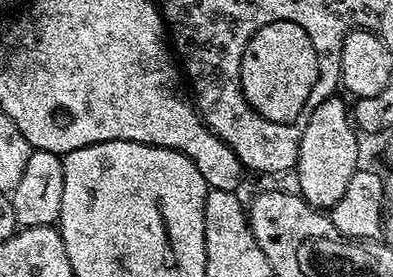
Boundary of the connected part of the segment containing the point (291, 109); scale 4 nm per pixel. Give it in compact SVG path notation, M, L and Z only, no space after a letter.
M293 24L271 25L270 28L261 28L260 33L252 38L249 49L245 50L243 58L246 64L241 66L240 87L251 107L273 125L279 126L284 122L296 119L302 112L309 96L309 86L313 84L314 64L316 62L316 50L312 42L311 33Z

